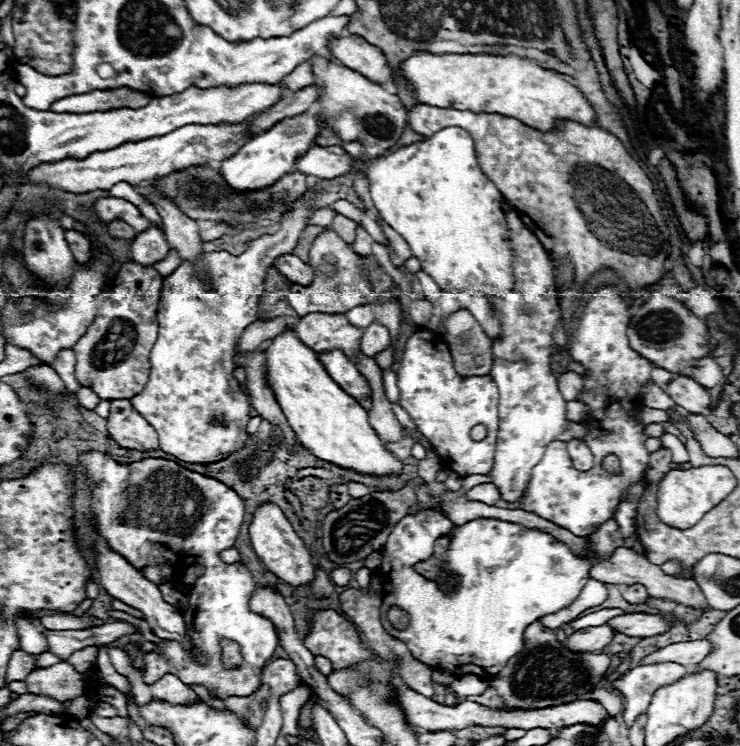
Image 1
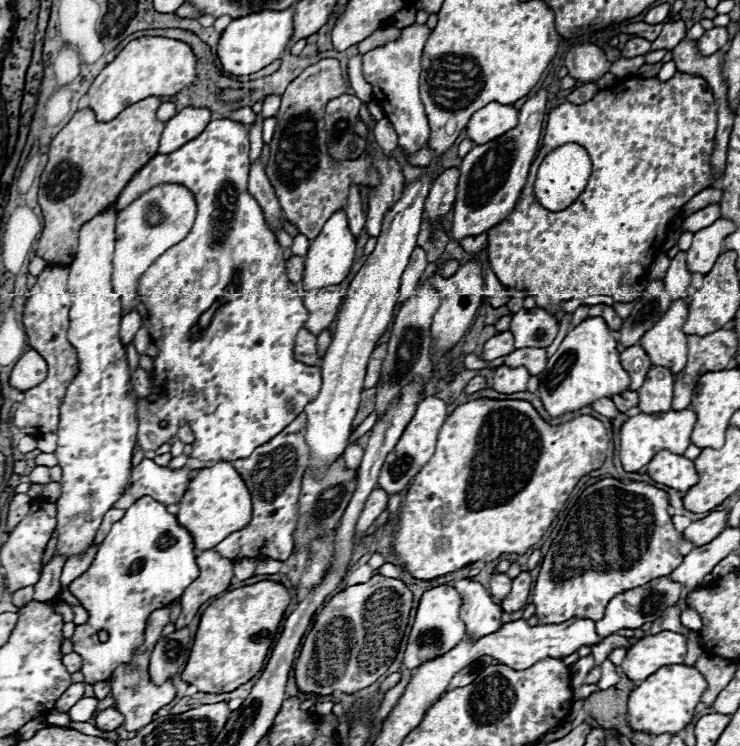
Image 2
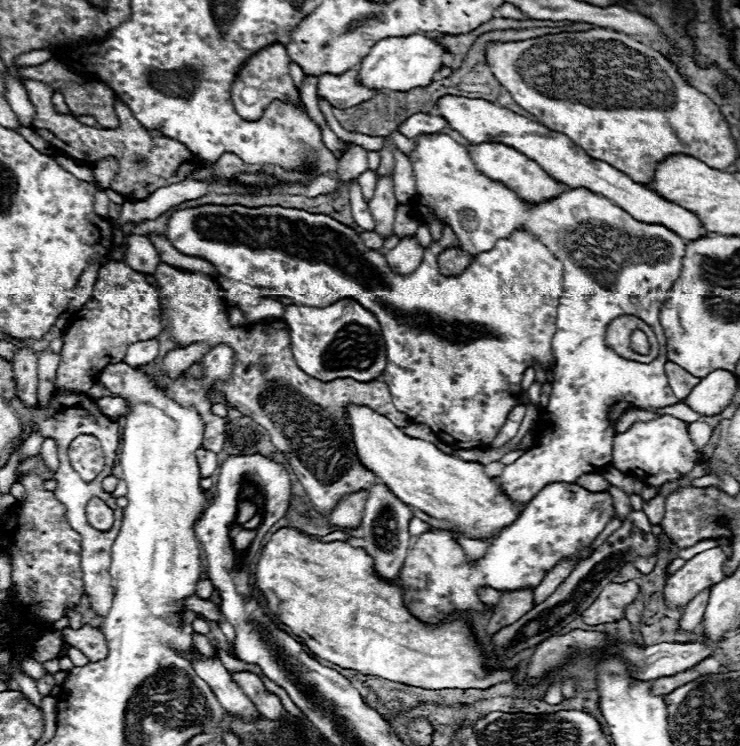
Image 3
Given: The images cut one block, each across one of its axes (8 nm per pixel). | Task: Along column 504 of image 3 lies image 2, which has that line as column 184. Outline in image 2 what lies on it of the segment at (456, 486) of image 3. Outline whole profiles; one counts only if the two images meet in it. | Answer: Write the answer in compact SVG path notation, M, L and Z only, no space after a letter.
M216 462L210 468L202 468L188 484L178 506L180 510L176 518L184 528L188 528L198 550L214 548L232 532L246 528L252 520L252 498L248 486L230 462Z

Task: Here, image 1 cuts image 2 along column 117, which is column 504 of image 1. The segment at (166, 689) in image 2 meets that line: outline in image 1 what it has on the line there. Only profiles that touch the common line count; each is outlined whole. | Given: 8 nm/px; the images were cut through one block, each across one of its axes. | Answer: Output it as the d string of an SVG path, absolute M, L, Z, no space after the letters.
M540 620L532 622L532 626L528 626L528 630L524 630L524 638L526 638L524 652L514 656L506 664L506 668L500 674L496 674L490 682L490 686L504 700L504 710L510 710L510 708L546 708L546 706L558 706L558 704L574 702L574 700L584 698L592 688L604 684L604 674L610 668L610 658L606 654L594 654L594 652L592 654L572 654L572 652L568 652L562 644L558 644L556 632L544 628L540 624Z

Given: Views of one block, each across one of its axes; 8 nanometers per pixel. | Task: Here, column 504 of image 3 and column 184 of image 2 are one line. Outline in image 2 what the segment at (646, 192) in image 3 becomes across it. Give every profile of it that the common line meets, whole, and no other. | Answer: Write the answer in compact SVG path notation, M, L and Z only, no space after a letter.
M188 106L182 112L178 112L172 120L166 122L166 128L160 138L160 154L176 152L180 146L190 142L192 138L200 136L204 128L210 122L210 110L208 108L194 108Z

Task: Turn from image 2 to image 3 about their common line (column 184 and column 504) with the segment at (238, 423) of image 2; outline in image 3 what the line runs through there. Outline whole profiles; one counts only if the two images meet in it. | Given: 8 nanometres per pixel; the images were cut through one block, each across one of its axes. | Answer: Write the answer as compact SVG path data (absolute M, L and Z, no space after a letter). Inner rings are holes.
M482 142L482 144L470 144L468 152L476 164L476 168L490 180L500 182L502 186L506 186L508 190L512 190L520 200L526 200L530 204L538 204L538 202L548 202L552 198L558 198L566 186L556 182L552 176L548 176L548 172L538 166L538 162L530 160L528 156L524 156L522 152L502 144L502 142ZM238 204L184 208L168 218L164 238L186 256L210 260L218 268L218 274L228 280L244 282L254 288L270 288L306 306L328 306L340 298L354 298L372 310L386 342L388 364L382 378L388 382L394 406L414 422L430 426L444 442L460 448L490 446L510 410L518 404L524 370L534 362L544 370L552 370L556 364L550 340L554 336L558 298L562 296L564 266L526 230L514 230L510 238L500 238L492 250L478 254L468 268L456 276L444 276L438 270L438 254L450 246L448 226L442 228L440 240L432 240L424 250L420 266L408 276L396 274L380 250L364 246L354 228L326 214L312 214L298 208L246 208Z

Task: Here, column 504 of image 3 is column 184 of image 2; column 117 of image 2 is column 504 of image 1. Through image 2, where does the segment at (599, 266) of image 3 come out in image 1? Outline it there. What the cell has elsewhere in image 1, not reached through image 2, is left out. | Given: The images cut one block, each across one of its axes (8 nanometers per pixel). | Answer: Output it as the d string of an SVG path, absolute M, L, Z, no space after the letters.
M444 128L422 142L388 152L368 166L366 176L380 218L410 244L422 270L430 274L442 290L466 290L492 300L500 300L504 294L512 292L512 254L506 242L508 230L500 206L500 192L480 170L474 142L466 130Z

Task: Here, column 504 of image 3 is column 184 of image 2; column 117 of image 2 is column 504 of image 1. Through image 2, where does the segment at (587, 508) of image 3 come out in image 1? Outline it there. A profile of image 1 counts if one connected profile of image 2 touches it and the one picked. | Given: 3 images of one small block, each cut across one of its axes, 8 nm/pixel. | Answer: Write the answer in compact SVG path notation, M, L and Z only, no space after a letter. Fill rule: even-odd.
M418 510L416 514L404 516L404 518L394 526L392 534L388 536L388 542L386 542L384 548L382 548L382 564L380 564L380 580L382 580L382 590L384 590L384 592L382 592L384 598L382 598L382 606L380 606L382 626L384 626L384 630L386 630L388 634L392 634L394 638L402 640L402 642L408 646L408 650L412 652L412 656L414 656L416 660L420 660L420 662L424 662L424 664L428 664L428 666L436 666L436 668L448 670L448 672L454 674L454 676L468 674L468 672L470 672L470 670L468 670L470 666L474 666L474 668L480 666L480 668L474 670L474 674L480 674L480 672L482 672L482 674L486 674L486 676L496 676L496 674L508 664L508 658L512 658L512 654L520 654L520 650L524 650L524 636L522 636L522 634L524 634L524 630L526 630L532 622L540 620L540 618L546 616L546 614L554 614L554 612L558 612L558 610L562 610L562 608L568 608L568 606L578 598L578 594L582 592L584 584L586 584L588 578L590 578L590 576L588 576L588 570L590 570L590 562L576 558L576 556L568 550L568 546L556 542L552 536L548 536L548 534L544 534L544 532L540 532L540 530L526 530L526 528L522 528L522 526L518 526L518 524L508 524L508 522L500 522L500 520L472 520L472 522L468 522L468 524L454 526L446 516L438 514L436 510ZM454 528L456 528L456 538L450 542L450 550L448 550L448 554L446 554L446 560L448 560L448 568L450 568L454 574L460 576L460 586L456 588L456 592L444 594L442 590L436 590L436 584L434 584L434 582L430 582L430 580L426 580L424 576L420 576L418 572L414 572L414 564L416 564L416 562L422 562L422 560L428 560L428 558L432 556L434 540L438 540L438 538L450 534ZM392 606L402 608L402 610L410 616L410 626L408 626L404 632L398 632L396 628L392 628L390 622L388 622L388 618L386 618L386 612L388 612L388 608L392 608ZM460 666L464 666L466 672L460 672ZM478 670L480 670L480 672L478 672Z

